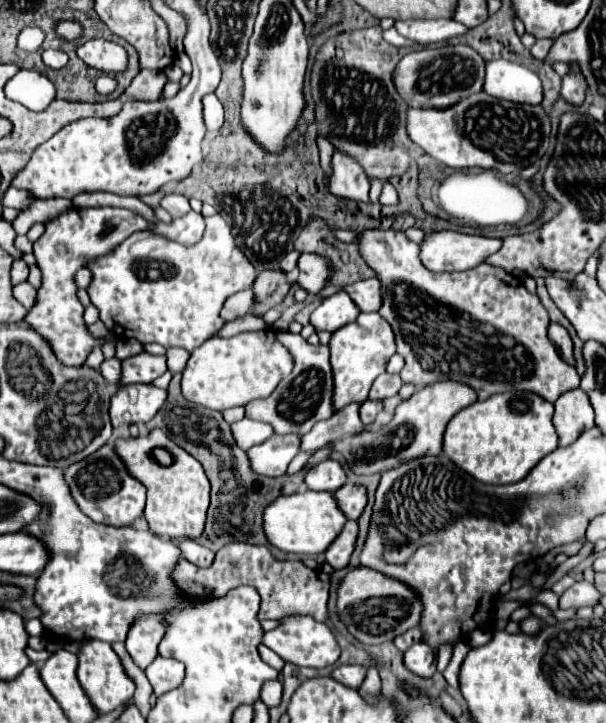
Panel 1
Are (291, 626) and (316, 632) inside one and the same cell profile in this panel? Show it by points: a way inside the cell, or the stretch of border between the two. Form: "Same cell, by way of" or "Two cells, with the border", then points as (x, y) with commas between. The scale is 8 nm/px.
Same cell, by way of (303, 631)

